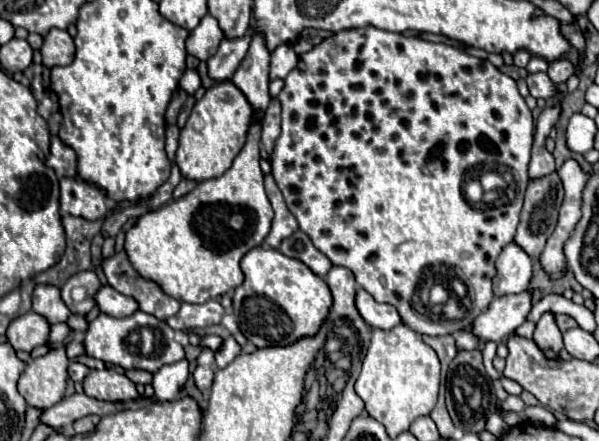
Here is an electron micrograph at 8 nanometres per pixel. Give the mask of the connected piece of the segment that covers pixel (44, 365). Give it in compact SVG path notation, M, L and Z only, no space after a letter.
M51 349L47 355L33 359L19 377L19 393L31 407L49 409L65 395L69 359L65 349Z

